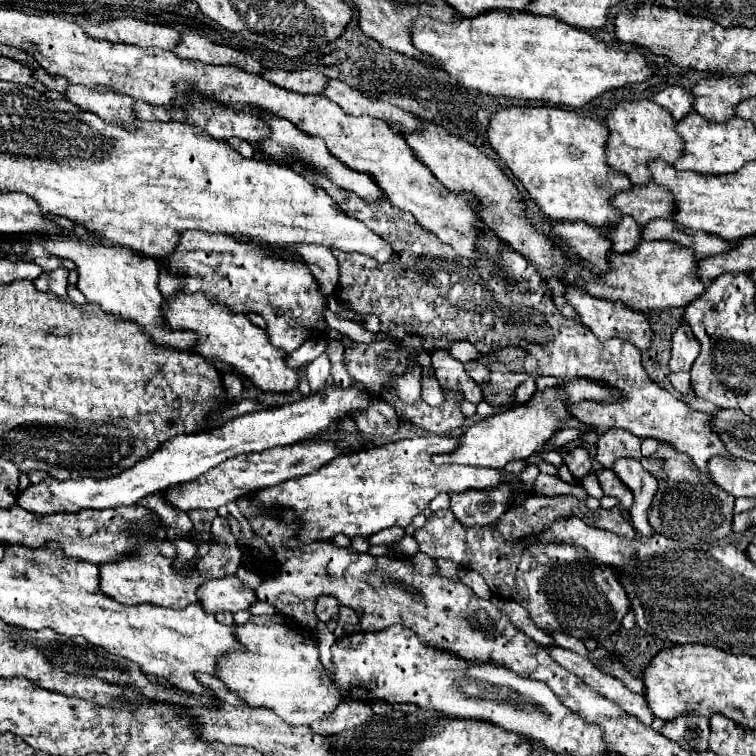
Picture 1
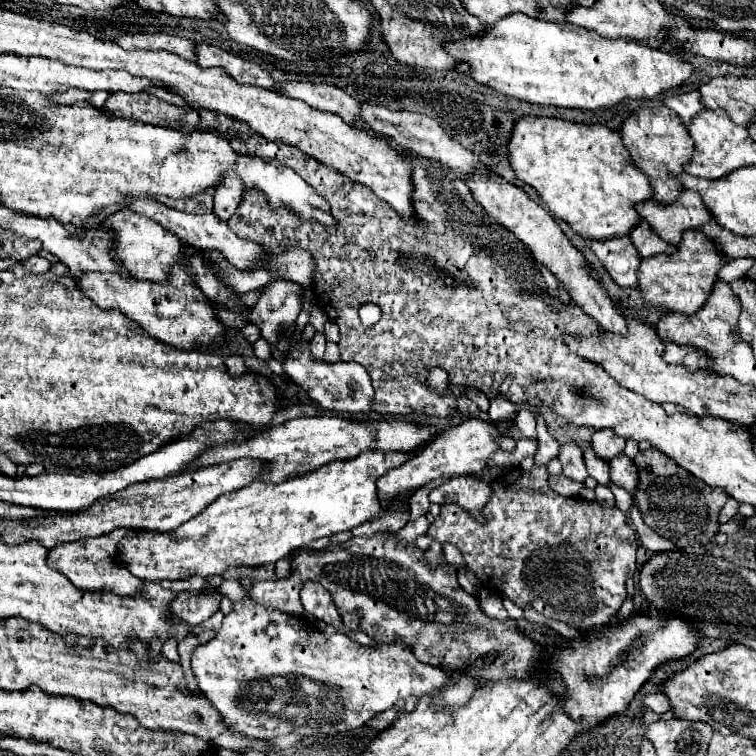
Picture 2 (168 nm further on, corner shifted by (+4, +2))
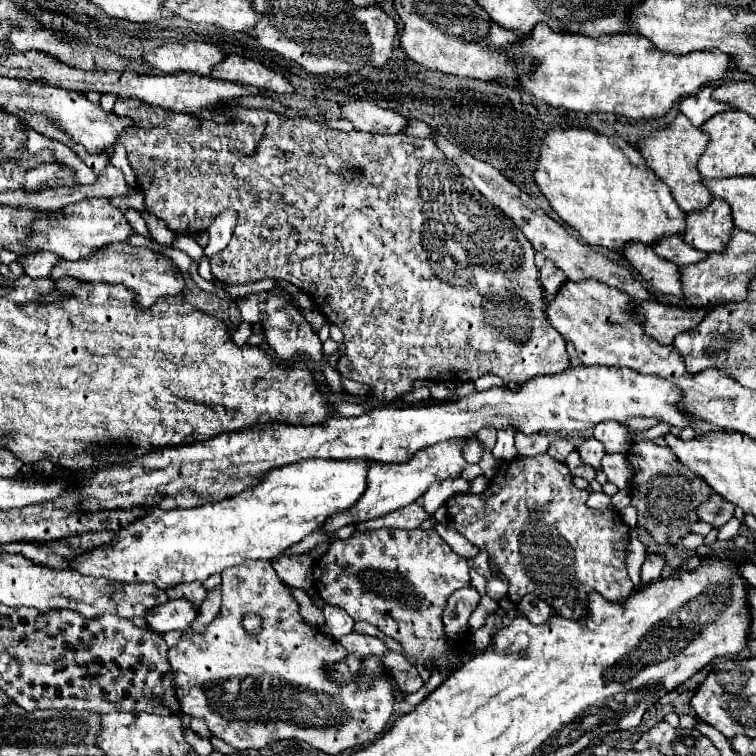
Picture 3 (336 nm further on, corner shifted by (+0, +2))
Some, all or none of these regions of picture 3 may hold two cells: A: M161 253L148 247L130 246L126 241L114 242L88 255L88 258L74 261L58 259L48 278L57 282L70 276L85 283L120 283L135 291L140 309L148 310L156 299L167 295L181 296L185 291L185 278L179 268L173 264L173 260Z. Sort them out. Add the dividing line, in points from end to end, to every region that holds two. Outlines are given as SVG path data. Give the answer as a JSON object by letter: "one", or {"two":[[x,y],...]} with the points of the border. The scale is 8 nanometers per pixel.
{"A":"one"}

